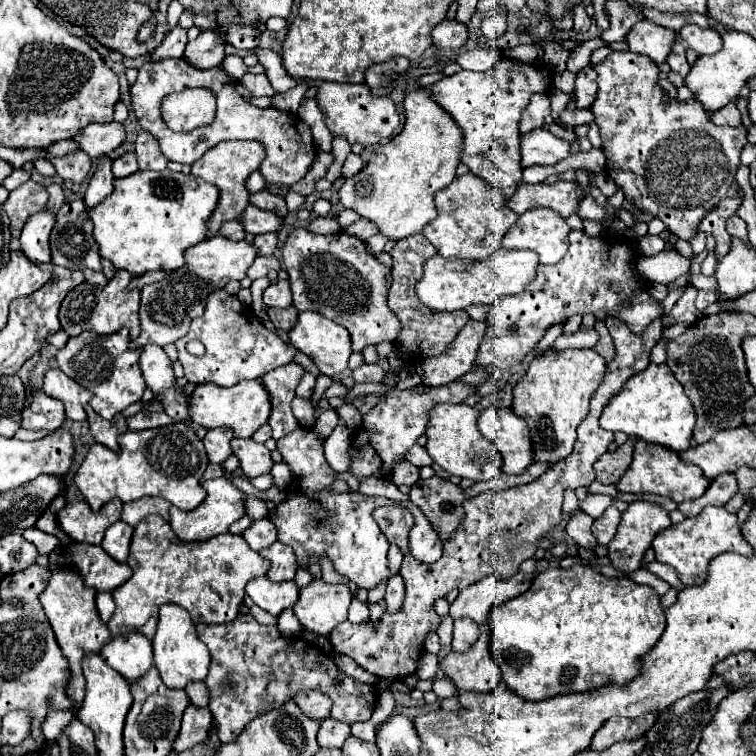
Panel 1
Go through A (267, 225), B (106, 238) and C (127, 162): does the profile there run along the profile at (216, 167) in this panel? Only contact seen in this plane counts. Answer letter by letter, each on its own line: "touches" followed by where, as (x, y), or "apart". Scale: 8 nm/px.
A: touches (242, 211)
B: touches (217, 198)
C: apart

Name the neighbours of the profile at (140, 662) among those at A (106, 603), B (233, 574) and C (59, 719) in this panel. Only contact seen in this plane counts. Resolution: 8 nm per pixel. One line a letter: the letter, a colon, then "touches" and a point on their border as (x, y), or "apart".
A: apart
B: touches (134, 632)
C: apart

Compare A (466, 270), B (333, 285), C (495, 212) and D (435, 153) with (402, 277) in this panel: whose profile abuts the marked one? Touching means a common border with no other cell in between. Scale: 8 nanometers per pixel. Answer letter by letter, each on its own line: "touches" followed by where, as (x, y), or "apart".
A: touches (419, 297)
B: touches (393, 313)
C: touches (429, 241)
D: touches (409, 236)

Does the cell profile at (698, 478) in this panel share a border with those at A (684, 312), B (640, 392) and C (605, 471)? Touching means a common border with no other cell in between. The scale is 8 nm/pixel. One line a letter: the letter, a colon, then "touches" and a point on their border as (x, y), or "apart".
A: apart
B: touches (658, 443)
C: touches (631, 461)

